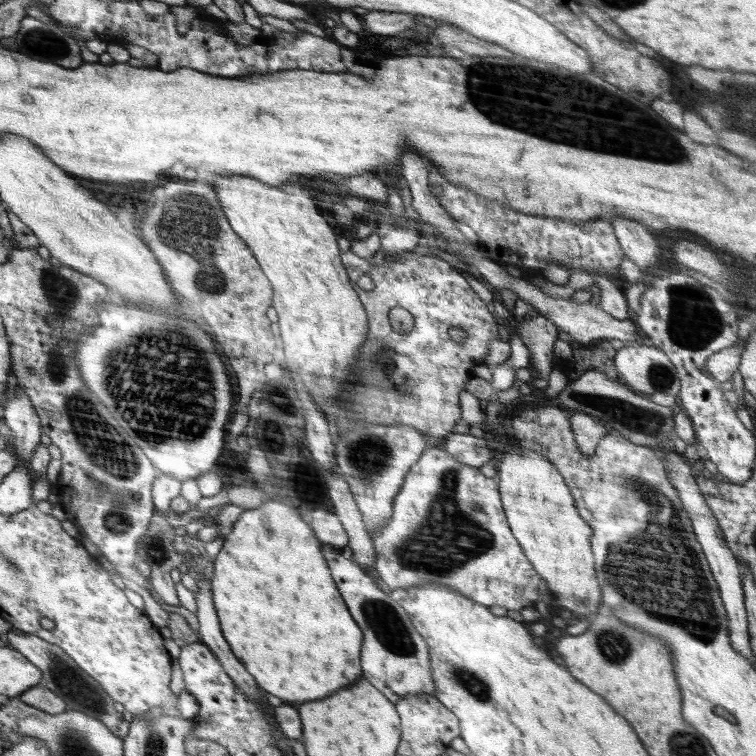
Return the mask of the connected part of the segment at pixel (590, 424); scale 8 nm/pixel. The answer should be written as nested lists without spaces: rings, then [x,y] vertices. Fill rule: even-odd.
[[[573,412],[571,416],[572,432],[575,432],[576,444],[580,445],[580,452],[592,456],[600,439],[609,433],[609,429],[600,424],[595,417],[584,412]]]

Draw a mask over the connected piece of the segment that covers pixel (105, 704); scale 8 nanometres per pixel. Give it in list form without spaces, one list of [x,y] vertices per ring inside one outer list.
[[[15,628],[8,633],[5,639],[7,639],[9,646],[20,650],[32,662],[43,669],[44,678],[42,684],[64,698],[69,710],[78,710],[87,713],[88,716],[98,718],[100,722],[106,723],[109,729],[112,729],[123,739],[130,734],[131,723],[126,720],[126,716],[122,712],[116,710],[116,701],[111,697],[111,693],[106,692],[102,684],[89,672],[86,672],[68,652],[64,651],[64,648],[43,640],[40,636],[21,632]]]

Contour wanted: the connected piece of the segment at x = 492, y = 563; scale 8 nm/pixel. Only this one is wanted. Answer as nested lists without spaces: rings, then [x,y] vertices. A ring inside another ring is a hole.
[[[431,446],[423,452],[422,458],[419,462],[411,468],[407,475],[406,482],[402,486],[402,490],[395,496],[395,502],[393,504],[394,512],[391,516],[391,522],[386,527],[382,527],[379,530],[378,535],[373,536],[373,549],[377,554],[375,560],[375,566],[377,572],[380,574],[380,578],[383,578],[384,582],[387,582],[388,589],[394,591],[396,589],[420,587],[422,585],[428,585],[434,583],[434,585],[443,585],[450,589],[455,589],[456,592],[462,592],[464,596],[472,598],[472,601],[482,605],[498,609],[508,608],[508,610],[520,610],[520,608],[526,608],[526,606],[532,606],[534,602],[538,600],[542,602],[548,602],[552,598],[550,589],[546,586],[547,582],[544,578],[540,577],[539,572],[532,570],[532,564],[526,560],[522,548],[518,546],[518,542],[514,540],[510,528],[508,528],[508,522],[506,522],[506,516],[504,516],[504,510],[502,510],[502,502],[500,502],[500,495],[498,494],[498,484],[486,476],[482,476],[476,468],[472,468],[471,465],[463,464],[463,461],[456,459],[447,452],[446,449],[438,446],[432,448]]]

